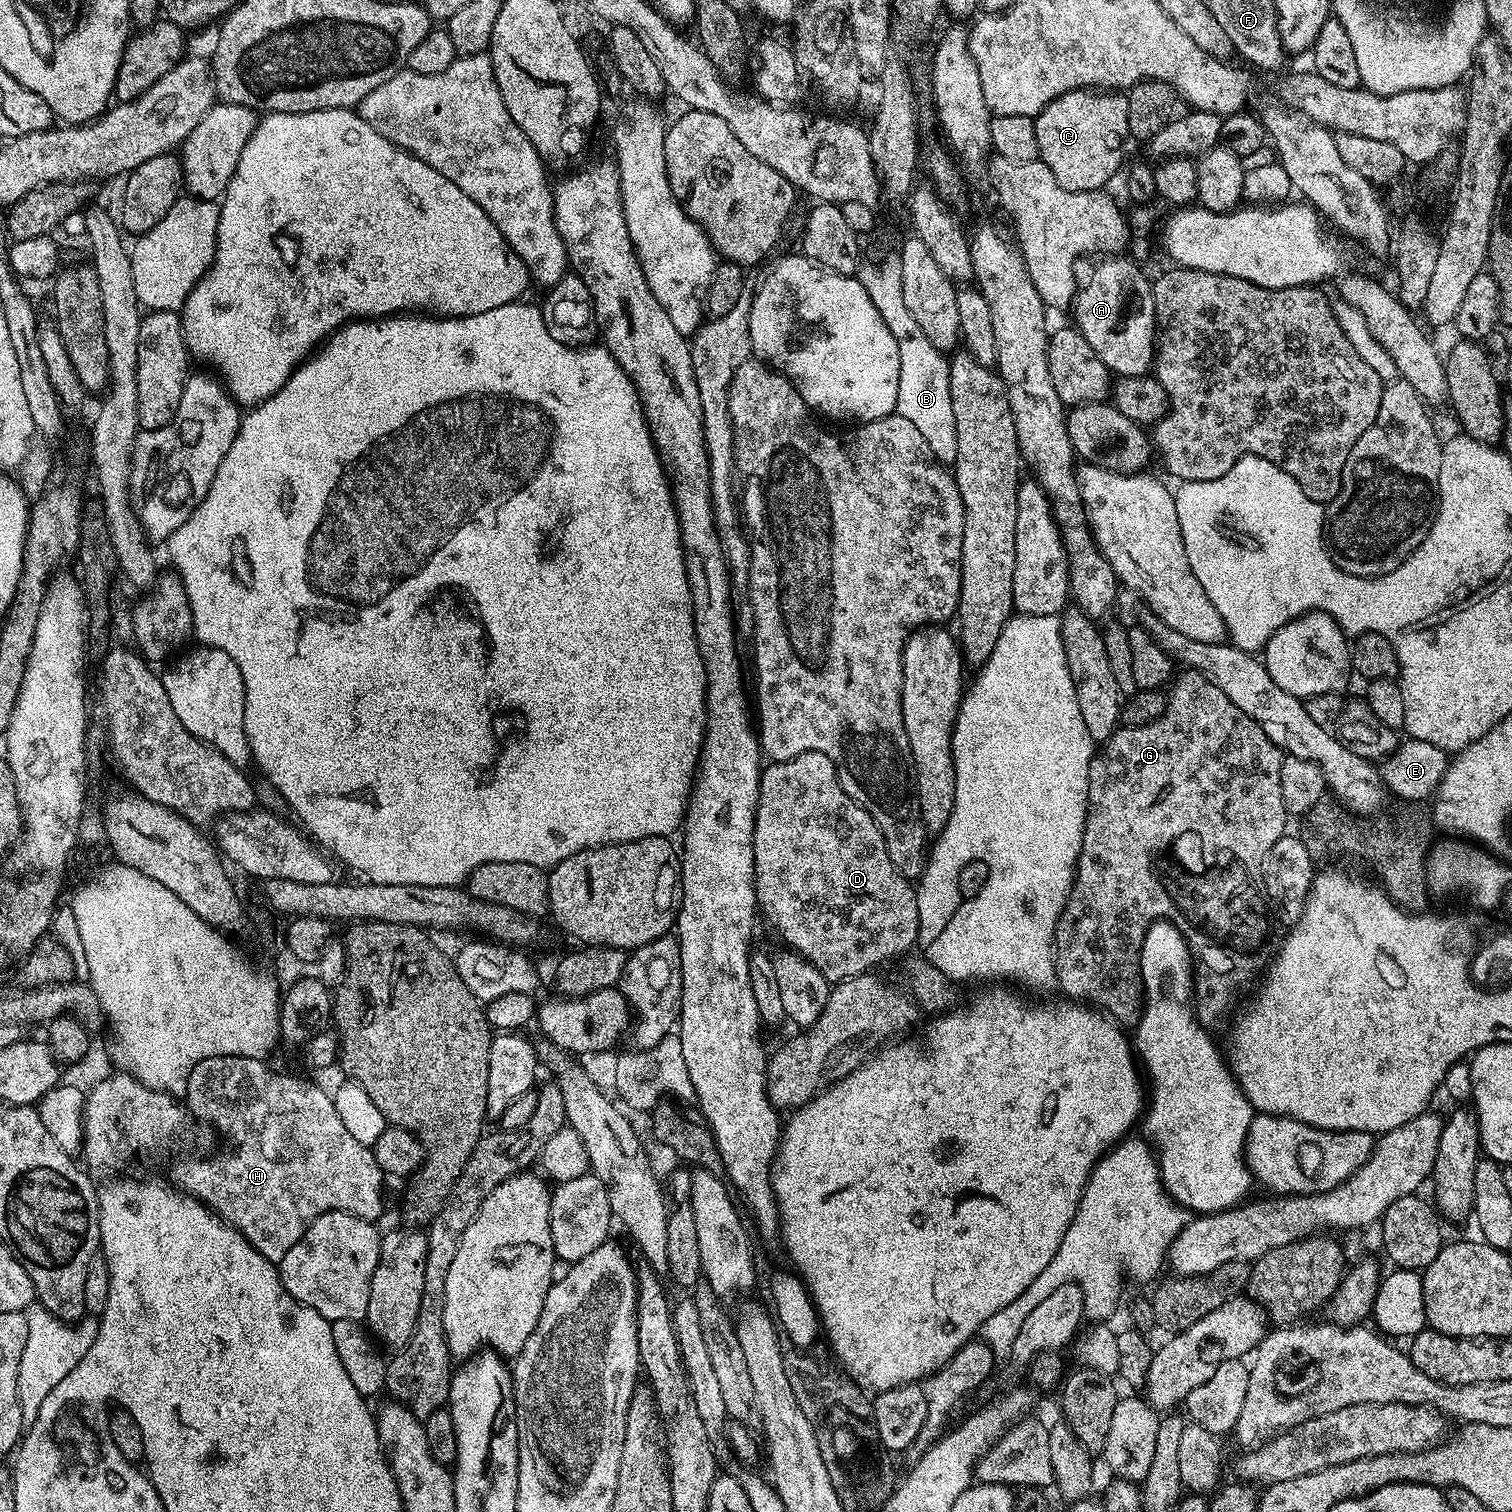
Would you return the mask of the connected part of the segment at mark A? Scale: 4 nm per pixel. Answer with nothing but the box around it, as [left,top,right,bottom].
[1074,254,1158,377]

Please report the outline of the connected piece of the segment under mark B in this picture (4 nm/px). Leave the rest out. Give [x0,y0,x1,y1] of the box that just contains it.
[895,353,956,459]

